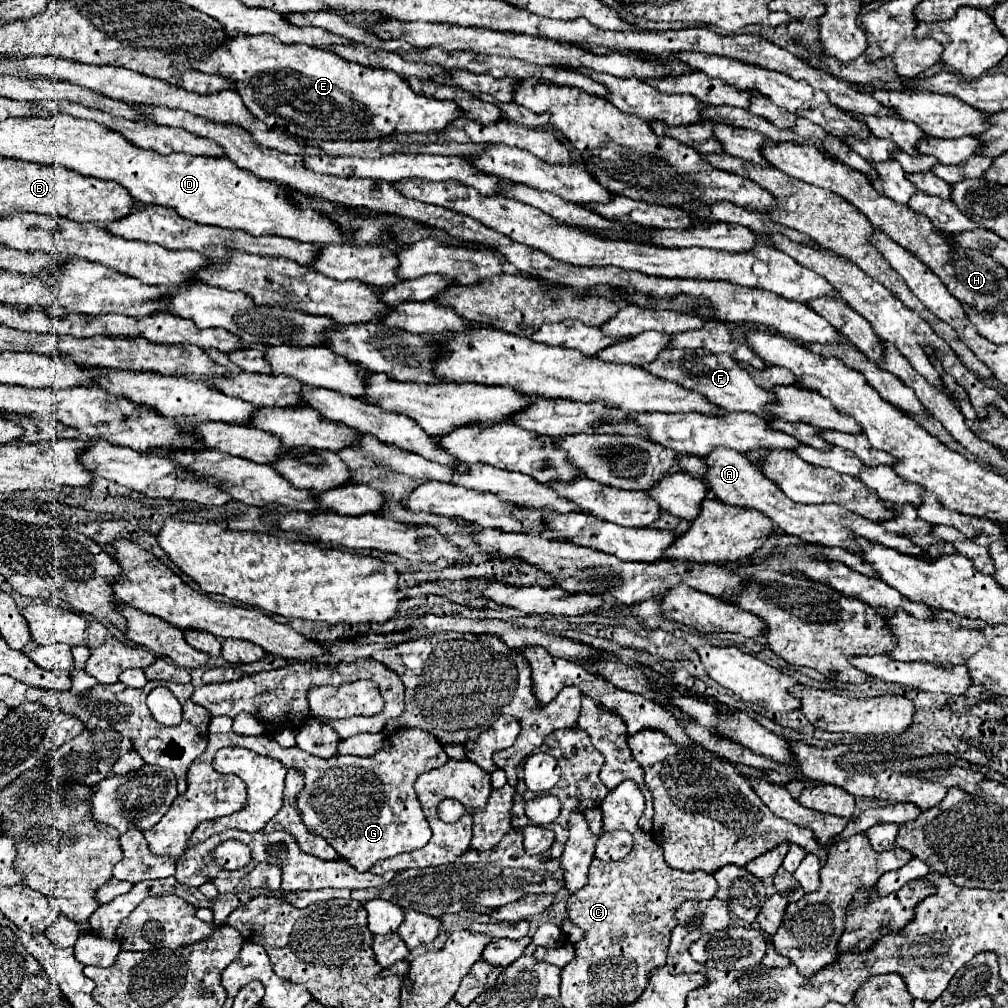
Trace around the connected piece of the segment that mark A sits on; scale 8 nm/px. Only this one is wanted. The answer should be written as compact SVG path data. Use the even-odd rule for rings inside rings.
M716 448L714 452L710 452L710 456L706 456L706 464L708 464L706 480L718 500L722 500L724 504L758 510L764 516L768 516L776 528L780 528L786 534L798 536L804 542L822 544L822 546L840 546L850 552L860 552L858 544L854 544L854 536L864 536L866 540L870 540L874 544L896 548L902 554L922 556L922 550L914 542L910 542L906 536L886 532L880 524L866 520L864 516L854 514L846 508L840 508L836 504L796 504L796 502L788 500L788 496L784 496L784 492L780 492L780 488L776 488L776 484L772 484L772 480L768 480L764 474L760 474L756 464L752 464L744 454L740 454L736 450Z

